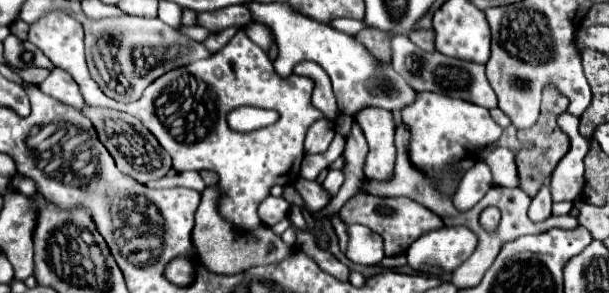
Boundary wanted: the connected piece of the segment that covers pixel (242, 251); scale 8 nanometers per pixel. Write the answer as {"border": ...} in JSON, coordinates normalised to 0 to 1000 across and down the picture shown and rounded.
{"border":[[[304,584],[304,590],[291,590],[284,604],[268,604],[261,625],[251,625],[255,638],[286,642],[286,638],[314,638],[330,652],[330,689],[323,734],[320,734],[320,782],[317,782],[317,829],[323,843],[323,870],[327,891],[350,932],[363,932],[363,939],[386,939],[396,932],[409,911],[419,904],[442,904],[442,898],[458,898],[468,877],[478,870],[478,843],[468,836],[461,823],[458,802],[452,802],[445,788],[442,768],[425,768],[425,782],[412,782],[412,795],[399,795],[399,782],[386,782],[386,768],[379,768],[379,754],[373,754],[363,727],[360,727],[360,672],[363,652],[356,635],[343,635],[337,642],[337,625],[330,611],[330,597],[323,584]]]}

